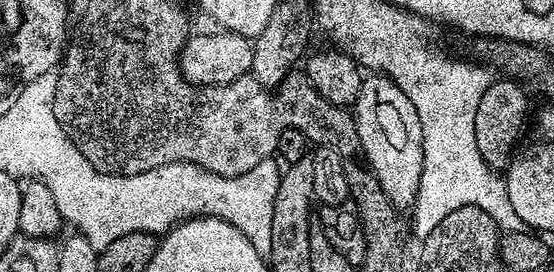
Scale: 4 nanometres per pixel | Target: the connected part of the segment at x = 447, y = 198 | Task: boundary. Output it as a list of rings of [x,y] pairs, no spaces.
[[[476,140],[450,142],[452,146],[424,146],[424,172],[420,176],[420,188],[412,207],[415,239],[427,238],[444,216],[465,206],[484,208],[501,231],[526,230],[524,220],[516,216],[516,208],[512,208],[512,200],[508,200],[505,177],[487,166],[484,156],[480,156],[480,148],[476,148]]]

